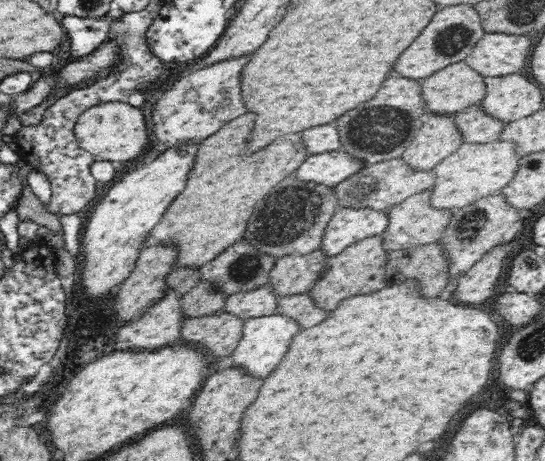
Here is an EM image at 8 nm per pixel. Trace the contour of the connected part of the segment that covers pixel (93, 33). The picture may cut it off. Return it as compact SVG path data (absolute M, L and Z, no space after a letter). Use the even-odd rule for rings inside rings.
M65 16L62 27L71 39L69 44L69 61L87 60L89 54L97 52L103 45L107 34L109 17L91 20L90 18L73 18Z

